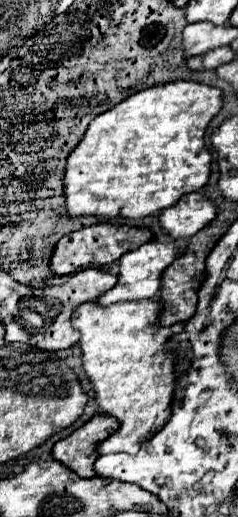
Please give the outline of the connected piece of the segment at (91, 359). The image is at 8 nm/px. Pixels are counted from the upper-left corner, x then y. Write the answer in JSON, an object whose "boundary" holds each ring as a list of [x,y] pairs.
{"boundary":[[[143,299],[115,303],[109,307],[81,303],[71,315],[71,325],[81,335],[79,347],[83,355],[83,369],[93,387],[95,403],[101,413],[119,421],[119,429],[97,445],[97,455],[135,455],[141,443],[151,439],[151,435],[169,421],[175,385],[175,355],[165,351],[165,343],[173,333],[183,331],[183,323],[173,327],[155,327],[151,325],[155,311],[159,311],[159,301]]]}

